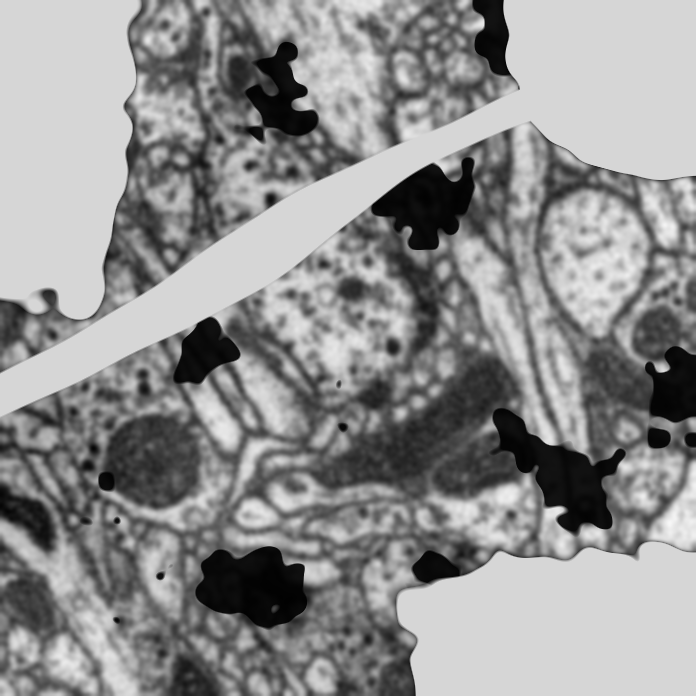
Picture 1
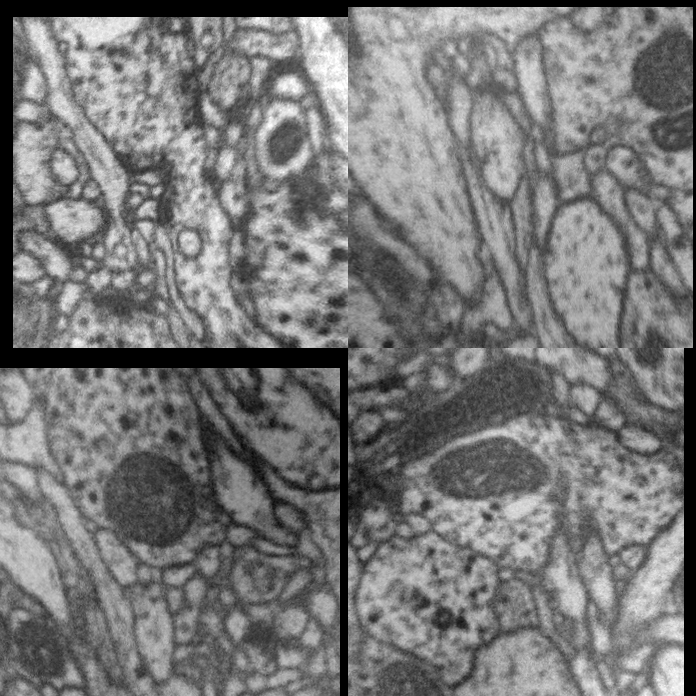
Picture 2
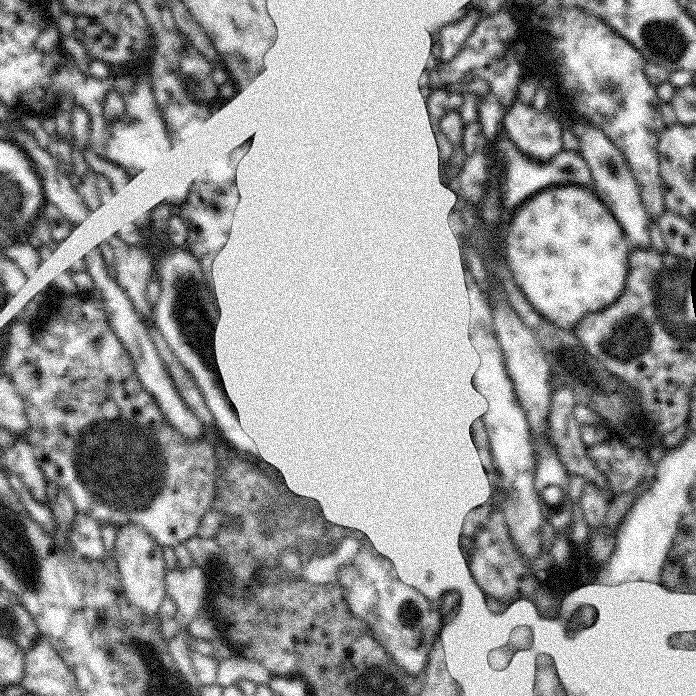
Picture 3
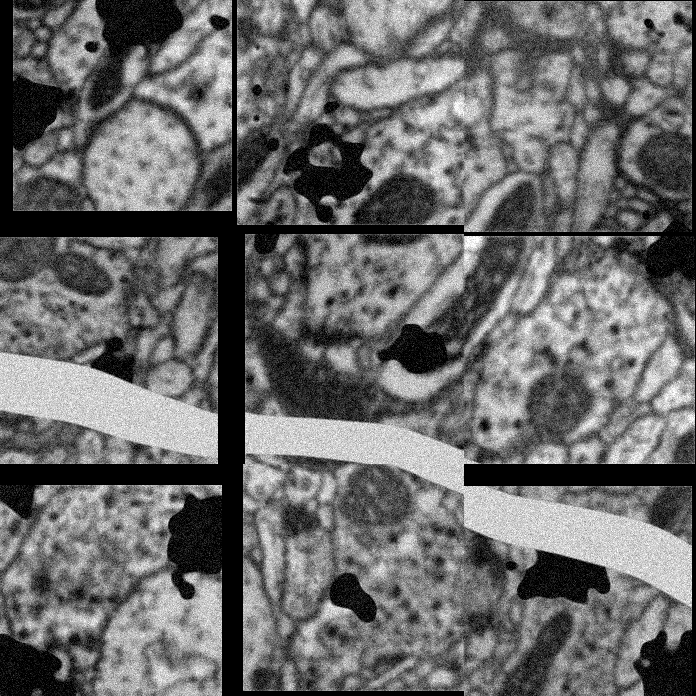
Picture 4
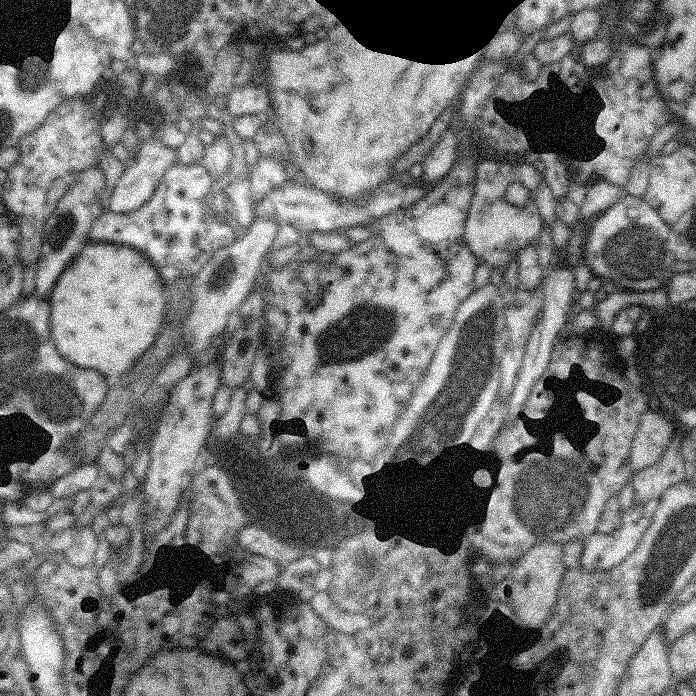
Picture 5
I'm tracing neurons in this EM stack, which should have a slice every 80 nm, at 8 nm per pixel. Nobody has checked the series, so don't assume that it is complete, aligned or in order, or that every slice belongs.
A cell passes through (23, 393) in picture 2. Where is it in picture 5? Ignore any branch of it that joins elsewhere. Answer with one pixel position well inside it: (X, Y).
(655, 432)

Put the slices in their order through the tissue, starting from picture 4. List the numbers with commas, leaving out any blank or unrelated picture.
4, 5, 3, 1, 2

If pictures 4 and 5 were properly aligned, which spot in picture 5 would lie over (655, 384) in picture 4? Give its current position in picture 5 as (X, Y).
(641, 462)

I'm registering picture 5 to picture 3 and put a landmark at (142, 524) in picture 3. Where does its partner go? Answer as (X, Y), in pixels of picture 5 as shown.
(534, 556)

